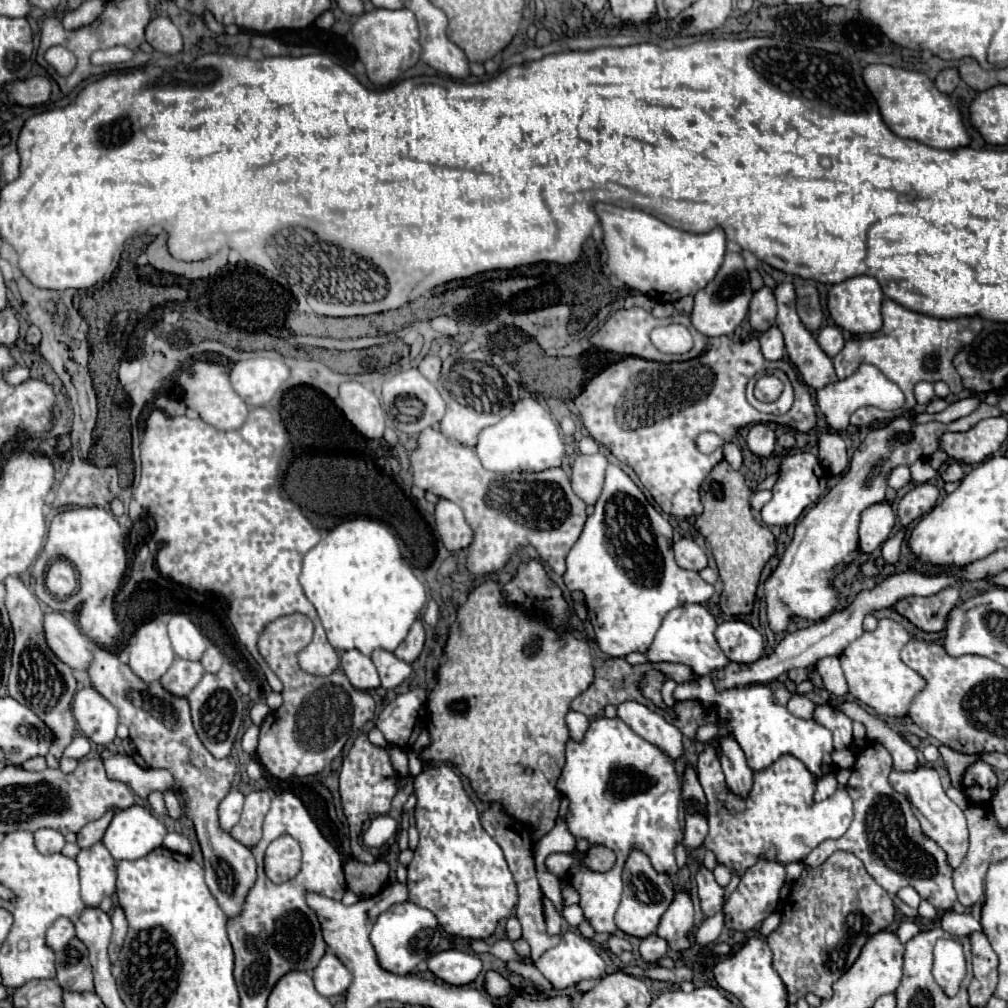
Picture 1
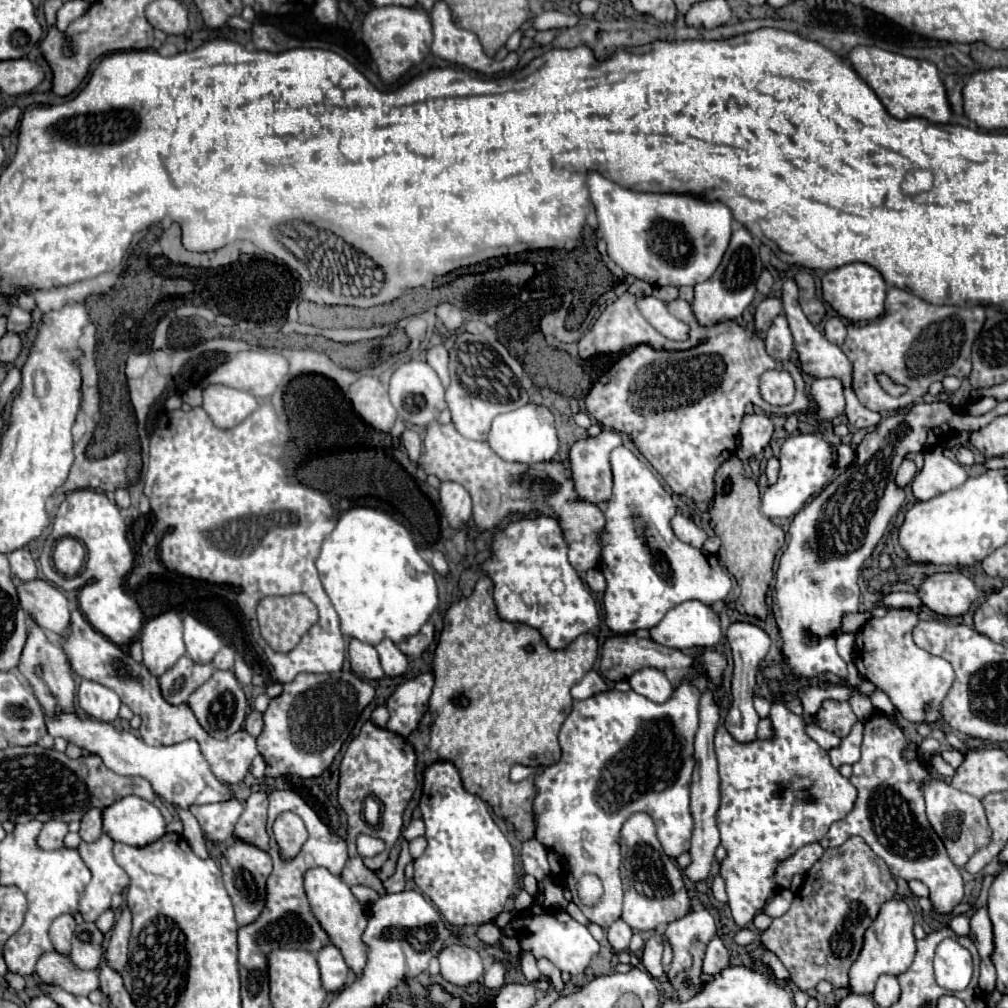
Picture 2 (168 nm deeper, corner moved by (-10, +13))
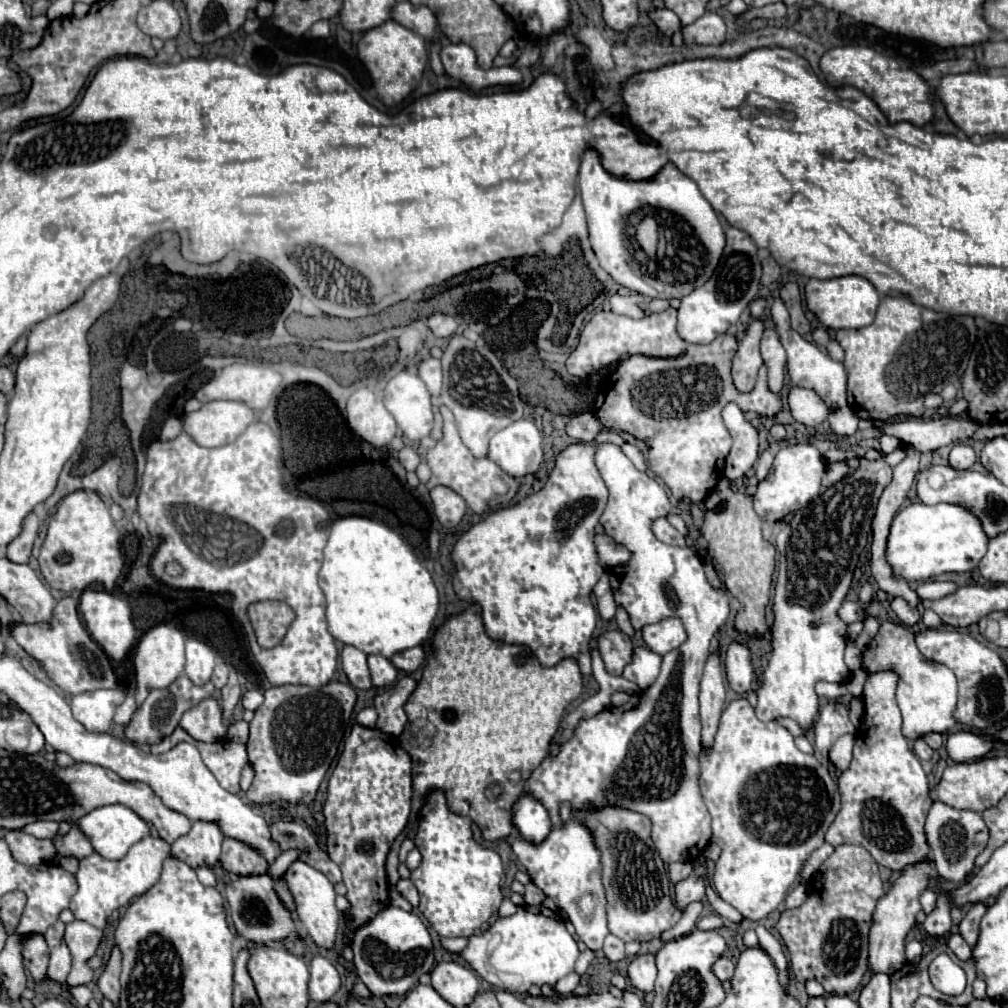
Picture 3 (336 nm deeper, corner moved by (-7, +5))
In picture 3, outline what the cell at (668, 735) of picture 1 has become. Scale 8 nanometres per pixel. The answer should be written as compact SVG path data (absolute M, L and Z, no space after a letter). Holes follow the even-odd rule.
M636 647L632 663L626 665L622 677L632 681L632 683L636 683L640 687L640 691L646 691L658 677L660 661L662 661L660 655L648 651L644 647Z

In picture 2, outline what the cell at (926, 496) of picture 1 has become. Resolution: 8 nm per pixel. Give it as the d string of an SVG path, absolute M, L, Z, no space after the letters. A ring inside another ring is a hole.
M939 447L927 449L923 453L923 457L925 457L925 465L915 475L915 479L911 483L913 485L913 495L919 501L927 501L935 495L951 491L953 487L965 483L967 477L969 477L967 469L961 463L945 457Z

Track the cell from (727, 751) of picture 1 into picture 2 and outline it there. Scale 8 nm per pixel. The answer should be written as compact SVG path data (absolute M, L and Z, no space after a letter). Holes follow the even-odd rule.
M731 623L729 629L727 629L727 641L729 641L729 647L731 647L731 655L733 655L733 681L731 681L733 705L731 705L731 711L725 719L725 727L729 729L729 733L737 741L755 741L759 715L753 707L753 687L755 687L759 665L765 659L771 641L769 641L769 635L763 629L751 625L751 623Z

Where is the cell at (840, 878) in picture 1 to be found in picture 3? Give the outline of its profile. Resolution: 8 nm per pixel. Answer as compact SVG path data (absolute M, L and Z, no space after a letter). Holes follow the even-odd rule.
M838 845L834 853L820 865L818 873L808 881L808 897L806 901L796 909L786 909L780 915L780 921L776 923L776 929L788 949L790 959L790 971L798 983L806 983L810 979L816 979L824 985L826 993L832 995L848 995L852 993L864 973L868 971L868 929L872 923L872 913L876 907L876 901L884 895L884 885L880 879L878 863L872 859L872 855L860 847L860 845Z

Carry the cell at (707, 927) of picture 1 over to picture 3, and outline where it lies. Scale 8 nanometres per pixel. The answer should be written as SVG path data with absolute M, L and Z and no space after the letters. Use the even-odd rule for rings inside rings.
M718 957L718 961L714 961L714 965L712 965L712 973L720 981L728 981L734 973L734 963L728 957Z

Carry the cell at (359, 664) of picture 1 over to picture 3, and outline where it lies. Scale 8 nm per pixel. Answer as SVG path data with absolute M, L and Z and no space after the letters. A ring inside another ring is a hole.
M346 645L342 649L340 659L342 659L342 669L354 689L370 689L372 687L366 653L362 653L360 649L356 649L352 645Z

